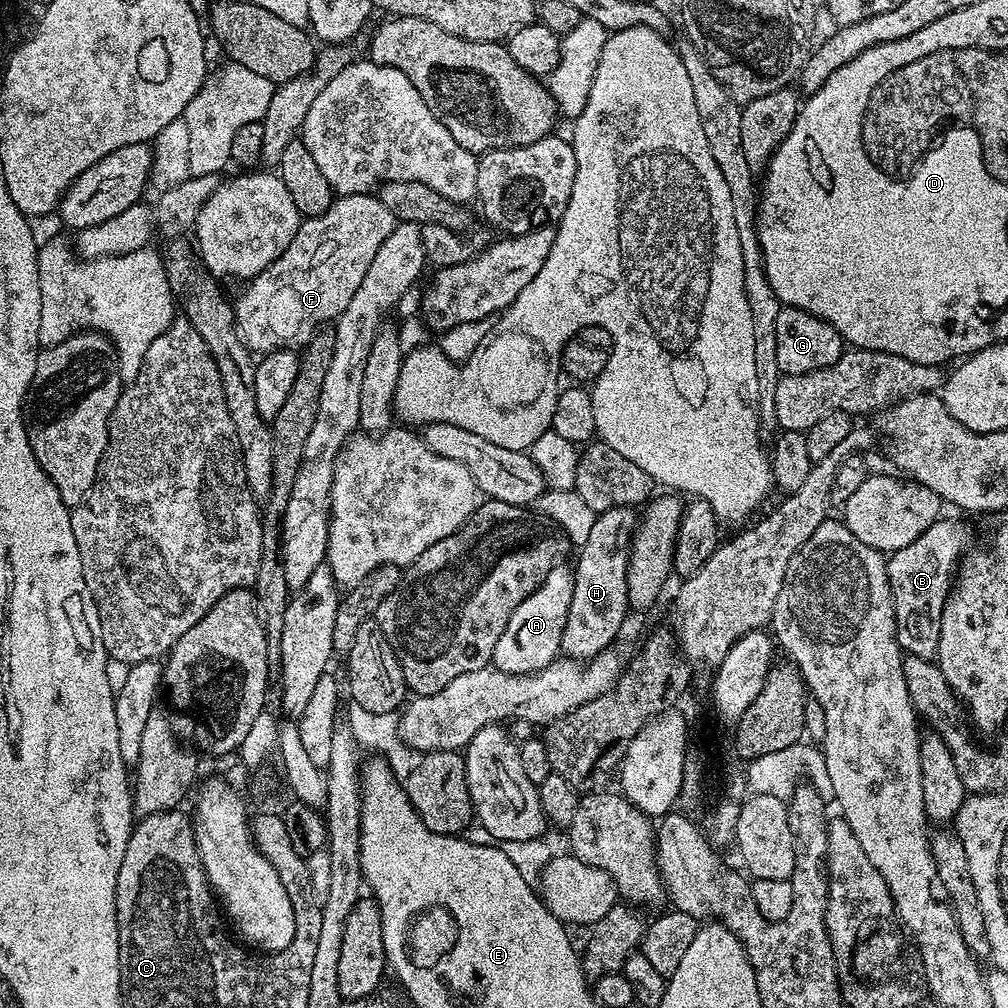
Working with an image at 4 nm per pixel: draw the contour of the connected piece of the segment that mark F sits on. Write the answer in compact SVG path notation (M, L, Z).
M366 192L336 196L321 216L301 219L294 238L290 238L290 246L286 246L266 270L247 281L243 285L244 293L234 300L236 329L240 331L244 345L256 354L272 352L275 348L296 350L307 344L321 326L335 322L342 310L350 306L350 298L354 298L358 286L362 286L362 278L366 278L366 270L370 270L370 262L374 262L374 254L378 254L378 246L390 238L397 223L394 214L382 206L379 195Z

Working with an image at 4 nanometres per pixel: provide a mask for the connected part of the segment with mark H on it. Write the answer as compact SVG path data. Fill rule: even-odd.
M615 508L599 513L584 536L584 545L572 568L574 592L570 594L570 612L566 614L566 630L562 630L561 653L569 660L587 662L609 651L630 613L628 602L628 551L638 516L631 508Z

